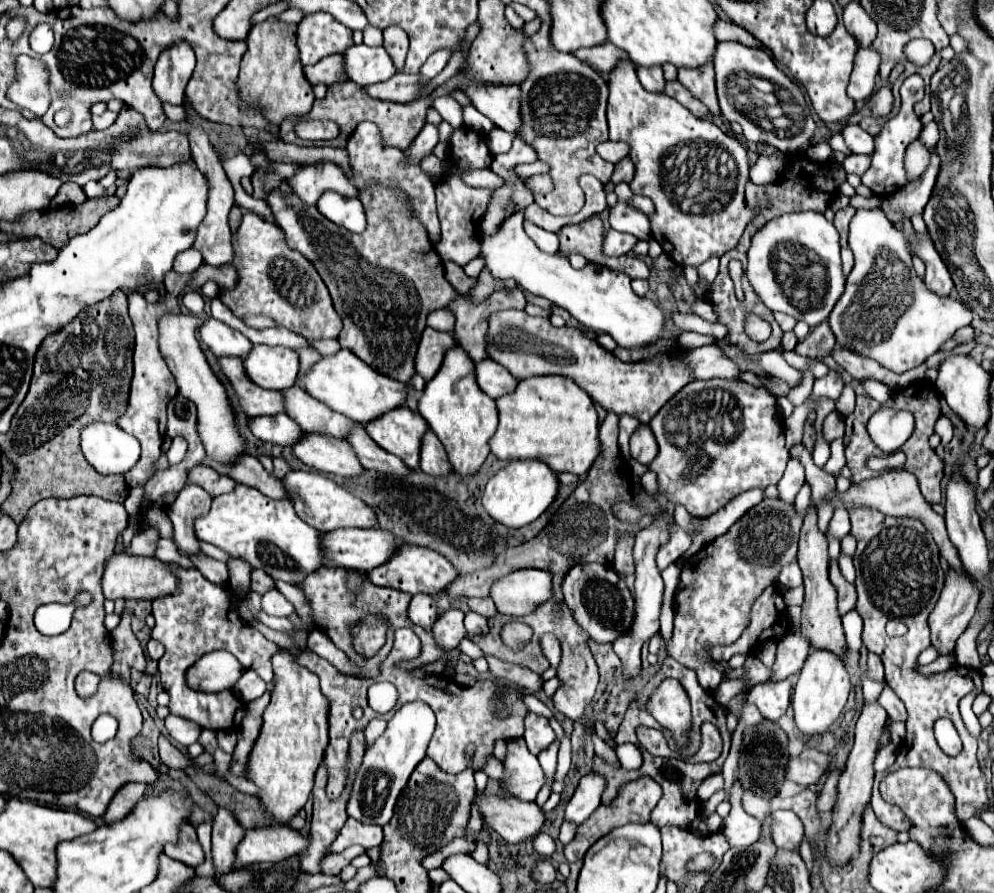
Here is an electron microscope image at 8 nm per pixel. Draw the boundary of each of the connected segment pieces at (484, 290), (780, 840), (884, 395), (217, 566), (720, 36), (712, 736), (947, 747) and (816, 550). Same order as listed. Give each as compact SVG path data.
M483 270L479 274L479 282L477 286L471 290L471 296L473 296L473 302L481 302L485 300L489 294L493 294L497 288L515 288L515 282L513 280L497 280L489 274L489 270Z
M777 810L771 814L771 818L773 818L771 824L773 842L785 850L799 850L803 842L803 826L797 814L793 814L791 810Z
M863 380L861 385L871 398L875 398L875 400L879 400L879 402L885 402L885 400L891 396L891 390L889 390L889 387L875 380Z
M197 554L197 556L189 556L189 560L193 562L193 566L207 578L207 580L222 584L228 582L228 567L219 560L213 560L205 554Z
M717 20L717 24L715 24L715 38L719 42L729 42L729 40L743 42L745 46L753 46L753 48L761 48L763 46L755 36L751 36L747 30L743 30L741 26L733 24L731 20Z
M703 722L701 732L703 732L703 744L691 760L697 763L709 763L717 760L719 754L721 754L721 746L723 746L723 740L721 740L721 734L719 734L717 726L711 724L711 722Z
M939 718L933 726L933 732L935 732L935 740L937 744L941 746L941 750L949 756L955 756L961 752L961 740L957 736L957 730L955 726L951 724L949 718Z
M811 510L805 518L805 524L801 528L801 540L799 540L799 554L797 554L799 566L803 570L805 580L805 602L803 602L803 618L801 618L801 634L809 638L809 646L813 650L829 650L835 652L839 658L845 658L849 652L841 616L837 612L837 592L829 580L829 554L827 554L827 540L817 528L817 512Z

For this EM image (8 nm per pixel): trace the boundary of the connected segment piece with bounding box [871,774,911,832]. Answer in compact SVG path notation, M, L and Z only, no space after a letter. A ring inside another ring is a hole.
M875 774L875 786L873 786L871 806L873 806L877 818L879 818L883 824L887 824L889 828L899 830L899 832L909 832L911 822L903 816L903 812L901 812L897 806L887 804L887 802L881 798L881 794L879 794L879 786L877 786L877 784L883 780L883 776L885 776L885 774Z

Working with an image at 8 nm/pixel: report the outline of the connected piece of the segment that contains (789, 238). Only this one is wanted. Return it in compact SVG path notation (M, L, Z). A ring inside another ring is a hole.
M793 212L779 218L769 220L761 226L751 238L751 246L747 250L747 270L745 276L755 290L757 298L771 312L785 312L795 320L807 322L811 328L827 320L835 302L845 290L845 276L841 272L841 256L839 256L839 234L833 222L825 220L823 214L817 212Z

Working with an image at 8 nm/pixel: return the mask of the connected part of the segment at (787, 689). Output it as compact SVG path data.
M789 680L781 682L763 682L757 684L749 694L749 702L753 702L759 712L769 720L779 720L785 710L789 708L789 696L791 696L791 684Z

